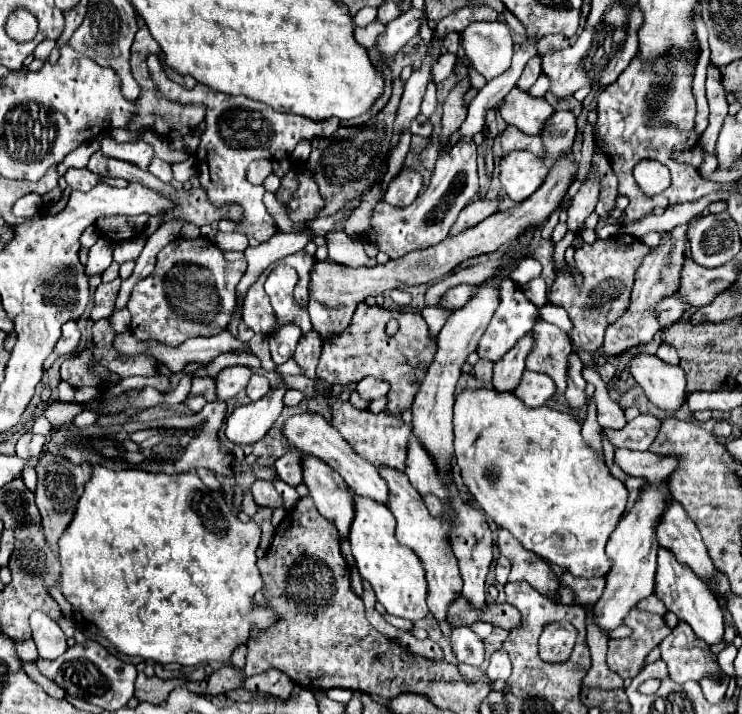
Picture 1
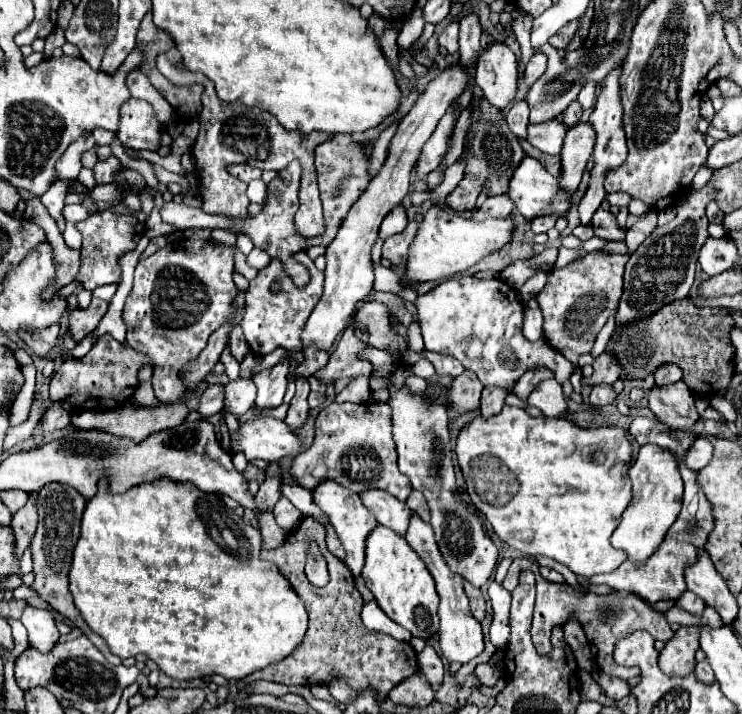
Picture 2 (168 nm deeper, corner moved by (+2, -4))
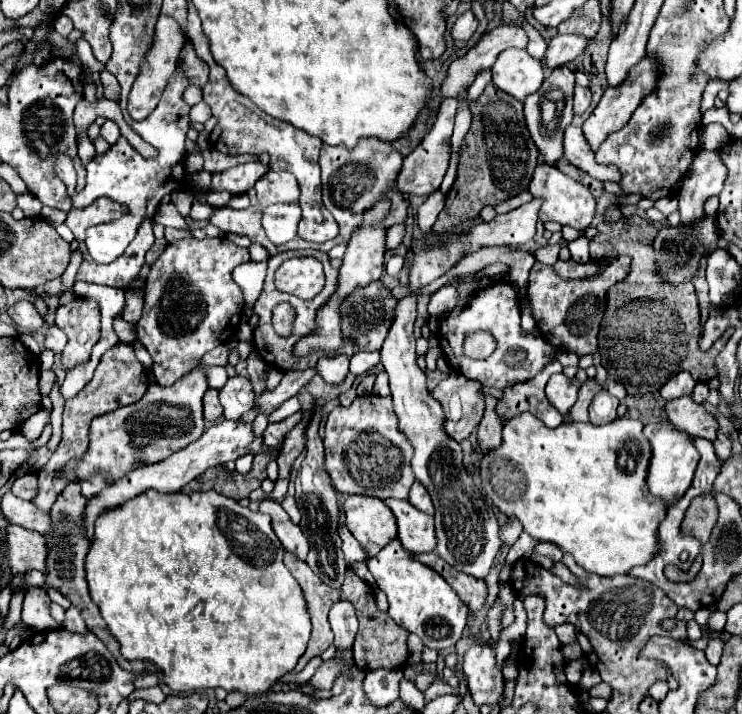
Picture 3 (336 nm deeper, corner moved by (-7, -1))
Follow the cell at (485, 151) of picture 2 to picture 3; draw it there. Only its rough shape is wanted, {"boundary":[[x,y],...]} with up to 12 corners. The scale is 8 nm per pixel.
{"boundary":[[520,100],[470,102],[436,234],[528,190],[538,148]]}

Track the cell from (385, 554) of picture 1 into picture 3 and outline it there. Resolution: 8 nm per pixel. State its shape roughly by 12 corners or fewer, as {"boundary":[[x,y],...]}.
{"boundary":[[400,540],[368,560],[398,626],[452,648],[466,604]]}

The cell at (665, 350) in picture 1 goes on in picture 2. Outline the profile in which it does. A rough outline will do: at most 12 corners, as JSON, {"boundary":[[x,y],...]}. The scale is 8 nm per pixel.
{"boundary":[[665,363],[655,371],[655,383],[667,385],[681,379],[675,363]]}

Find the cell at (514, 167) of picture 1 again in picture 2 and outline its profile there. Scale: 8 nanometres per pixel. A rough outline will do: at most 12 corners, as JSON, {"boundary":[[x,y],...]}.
{"boundary":[[531,157],[513,171],[507,195],[525,219],[565,215],[571,197]]}

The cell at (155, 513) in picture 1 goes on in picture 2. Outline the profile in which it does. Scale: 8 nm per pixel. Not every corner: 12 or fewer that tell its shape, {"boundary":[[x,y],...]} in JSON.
{"boundary":[[193,483],[87,501],[69,591],[175,679],[287,657],[307,611]]}

